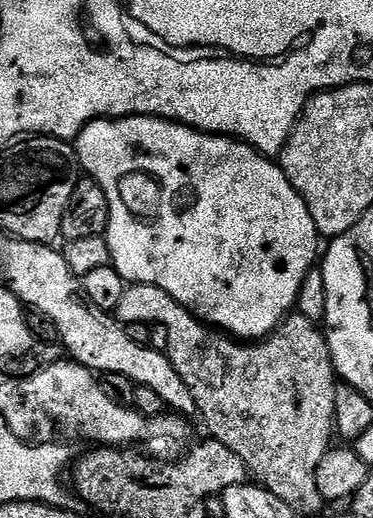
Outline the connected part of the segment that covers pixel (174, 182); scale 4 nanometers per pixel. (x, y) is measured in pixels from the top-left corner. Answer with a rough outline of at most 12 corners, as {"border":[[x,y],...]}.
{"border":[[155,115],[73,140],[111,266],[262,341],[321,236],[274,158]]}

